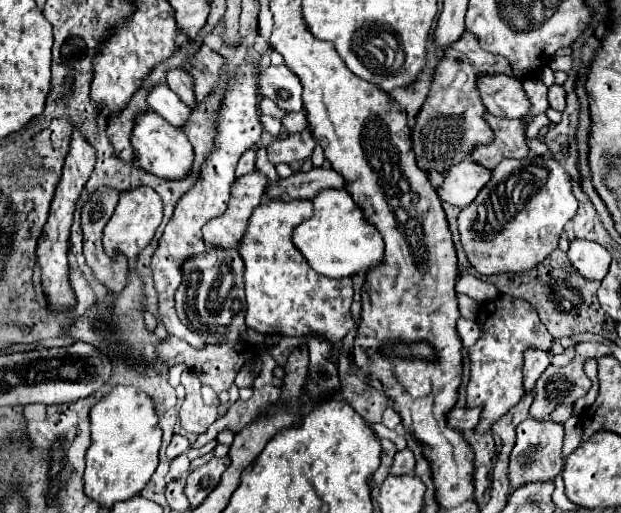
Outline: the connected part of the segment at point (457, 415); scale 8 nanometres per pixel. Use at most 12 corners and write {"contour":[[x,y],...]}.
{"contour":[[479,407],[451,409],[447,425],[457,431],[471,431],[479,421]]}

